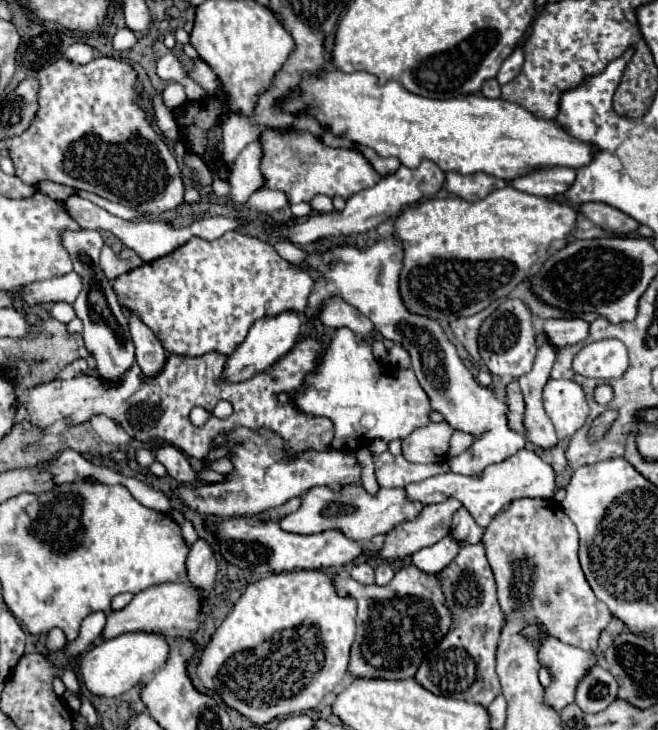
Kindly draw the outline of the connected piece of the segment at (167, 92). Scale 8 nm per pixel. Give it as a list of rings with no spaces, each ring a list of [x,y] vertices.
[[[170,80],[170,82],[164,86],[162,96],[164,96],[164,104],[166,104],[170,110],[174,110],[178,104],[184,102],[184,96],[186,96],[186,94],[184,94],[184,86],[182,86],[180,82]]]

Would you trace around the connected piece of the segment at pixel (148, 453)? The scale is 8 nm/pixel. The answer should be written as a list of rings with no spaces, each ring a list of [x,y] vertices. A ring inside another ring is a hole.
[[[140,448],[136,452],[136,462],[142,466],[142,468],[150,468],[154,462],[156,462],[156,456],[150,448]]]

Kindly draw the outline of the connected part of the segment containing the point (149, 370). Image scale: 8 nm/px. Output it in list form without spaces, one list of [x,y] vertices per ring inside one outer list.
[[[130,312],[130,334],[136,348],[136,362],[142,368],[144,376],[156,376],[164,362],[166,362],[166,350],[162,348],[160,340],[154,336],[154,332],[134,314]]]

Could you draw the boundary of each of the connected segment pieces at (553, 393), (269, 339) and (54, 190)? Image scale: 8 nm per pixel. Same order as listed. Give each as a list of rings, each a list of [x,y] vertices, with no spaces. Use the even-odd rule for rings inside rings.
[[[548,380],[542,400],[560,440],[574,436],[590,412],[582,388],[572,380]]]
[[[280,312],[280,316],[268,316],[264,320],[256,320],[256,324],[250,328],[246,340],[228,356],[226,368],[224,368],[224,378],[228,382],[242,382],[252,378],[258,372],[264,372],[268,366],[272,366],[278,358],[288,354],[292,346],[298,342],[300,336],[300,324],[302,316],[298,312]]]
[[[40,182],[40,188],[38,190],[42,194],[48,194],[54,200],[60,200],[60,202],[64,202],[72,194],[72,188],[64,186],[64,184],[56,184],[56,182]]]

